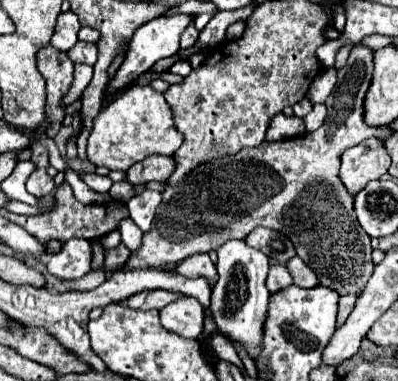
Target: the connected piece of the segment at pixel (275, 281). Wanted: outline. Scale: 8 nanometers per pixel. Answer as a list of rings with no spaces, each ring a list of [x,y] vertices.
[[[272,265],[268,271],[268,279],[266,279],[266,287],[270,293],[278,293],[286,287],[292,285],[292,277],[288,273],[288,269],[284,265]]]

